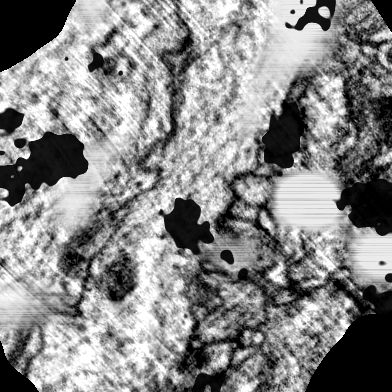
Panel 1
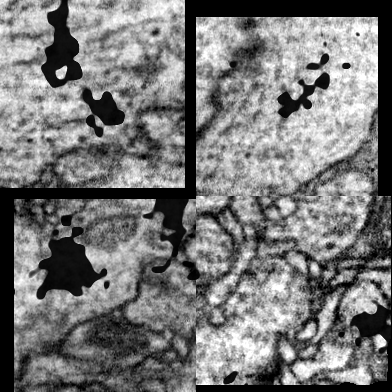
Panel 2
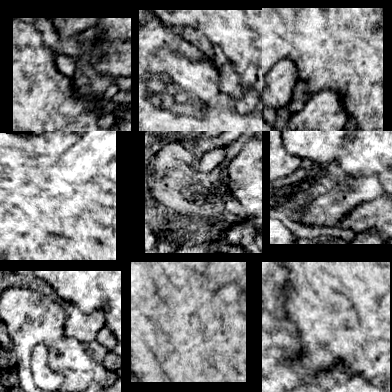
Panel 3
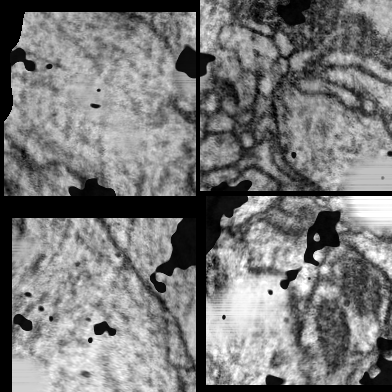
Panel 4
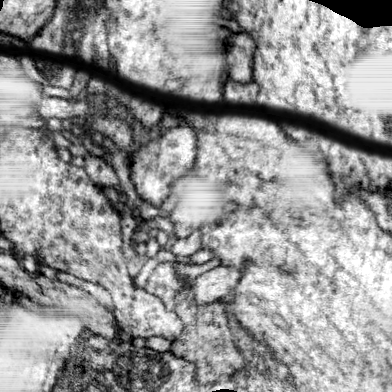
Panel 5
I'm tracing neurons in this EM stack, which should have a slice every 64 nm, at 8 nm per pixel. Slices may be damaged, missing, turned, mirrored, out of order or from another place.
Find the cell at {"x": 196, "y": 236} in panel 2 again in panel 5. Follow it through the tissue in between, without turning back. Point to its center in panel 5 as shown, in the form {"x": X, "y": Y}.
{"x": 154, "y": 171}

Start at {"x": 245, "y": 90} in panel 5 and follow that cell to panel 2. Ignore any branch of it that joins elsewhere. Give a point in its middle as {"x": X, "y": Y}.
{"x": 76, "y": 168}

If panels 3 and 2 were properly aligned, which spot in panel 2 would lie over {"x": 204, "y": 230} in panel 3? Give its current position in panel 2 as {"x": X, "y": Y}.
{"x": 330, "y": 364}

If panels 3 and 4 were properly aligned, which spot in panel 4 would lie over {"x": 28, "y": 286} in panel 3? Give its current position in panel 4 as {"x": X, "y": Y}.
{"x": 180, "y": 27}

